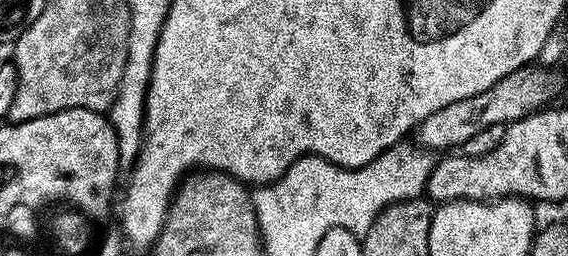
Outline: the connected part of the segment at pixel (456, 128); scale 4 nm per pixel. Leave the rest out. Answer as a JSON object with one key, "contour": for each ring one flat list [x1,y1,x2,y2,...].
{"contour":[[523,66,517,71,498,80,488,91,479,95,470,96,469,99,457,100,441,110,433,112,422,121,417,130,417,139,422,148,435,153,443,153,462,147,470,136,477,135,478,131,488,126,508,125,538,112,544,108,551,97,551,79,542,68,536,66]]}

